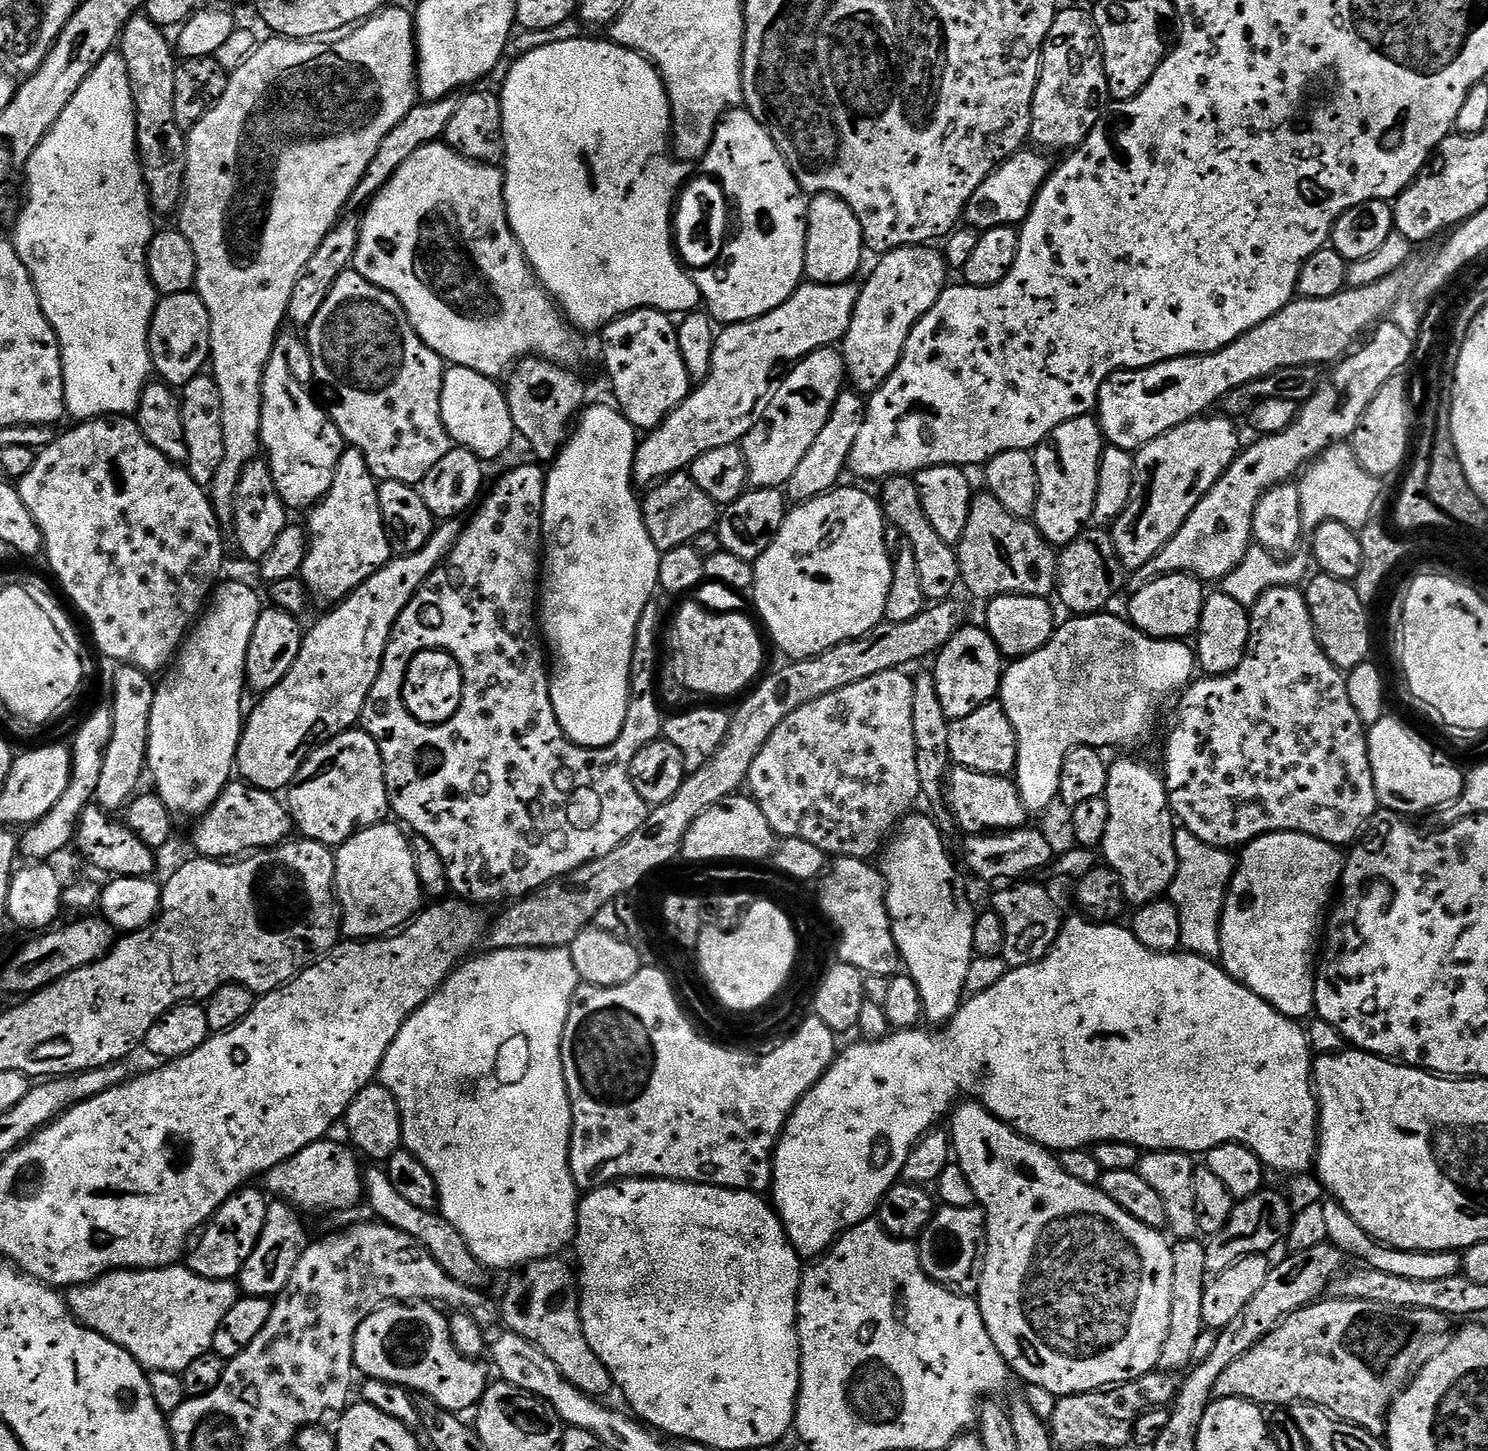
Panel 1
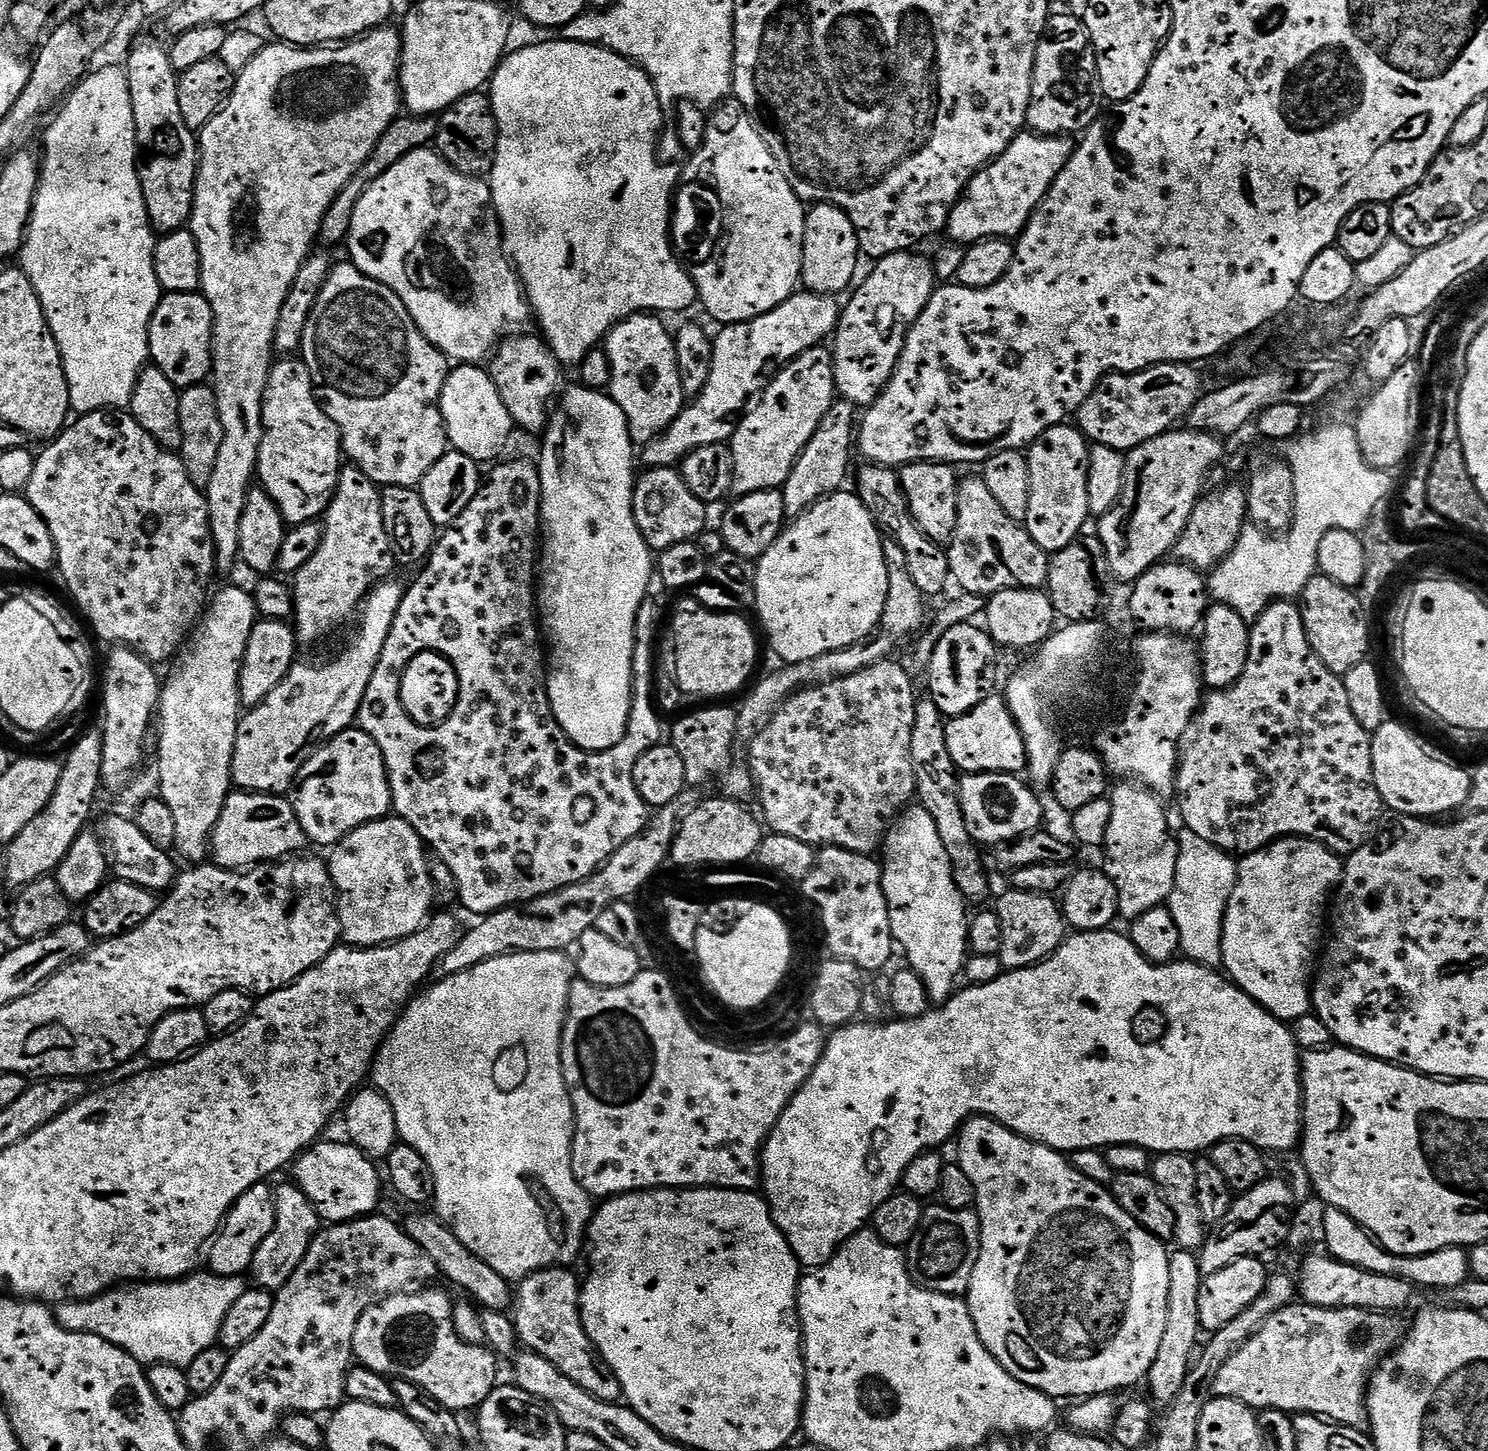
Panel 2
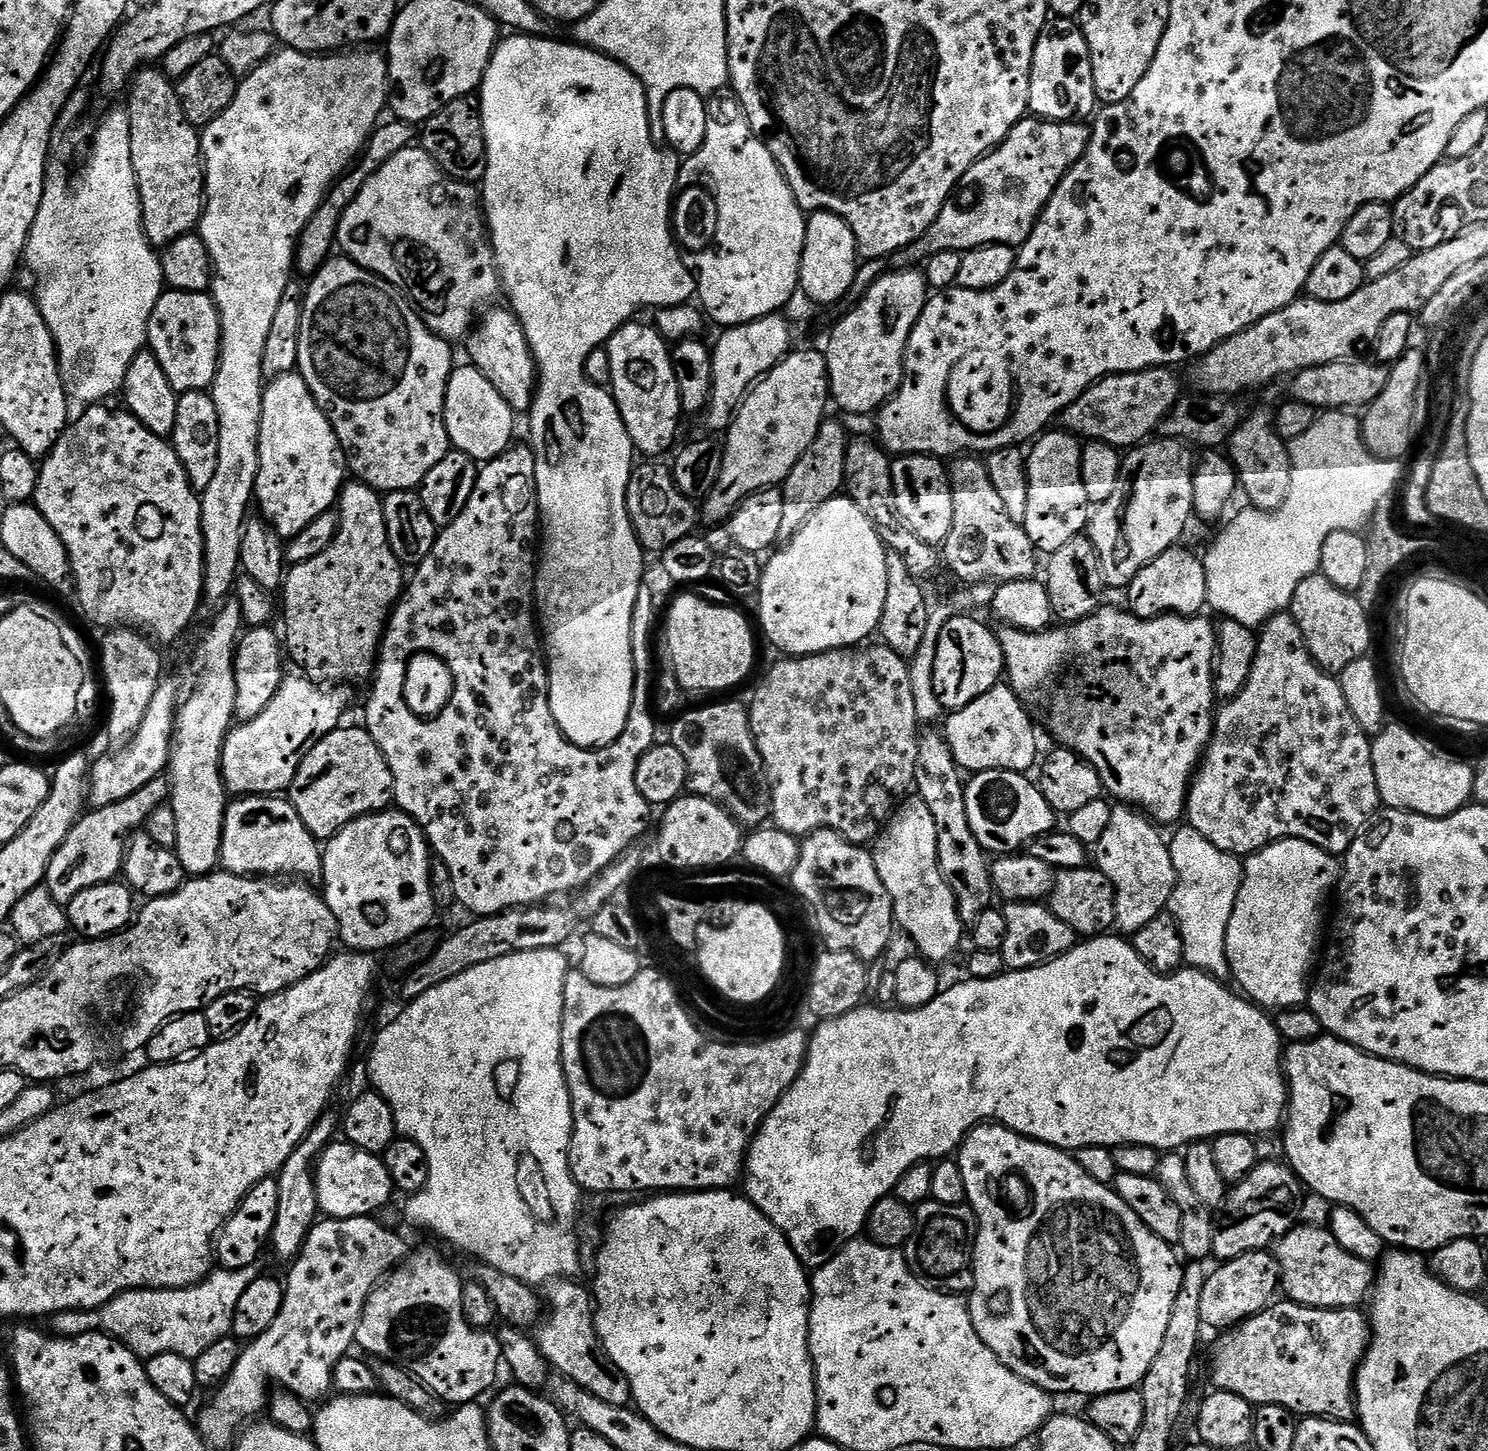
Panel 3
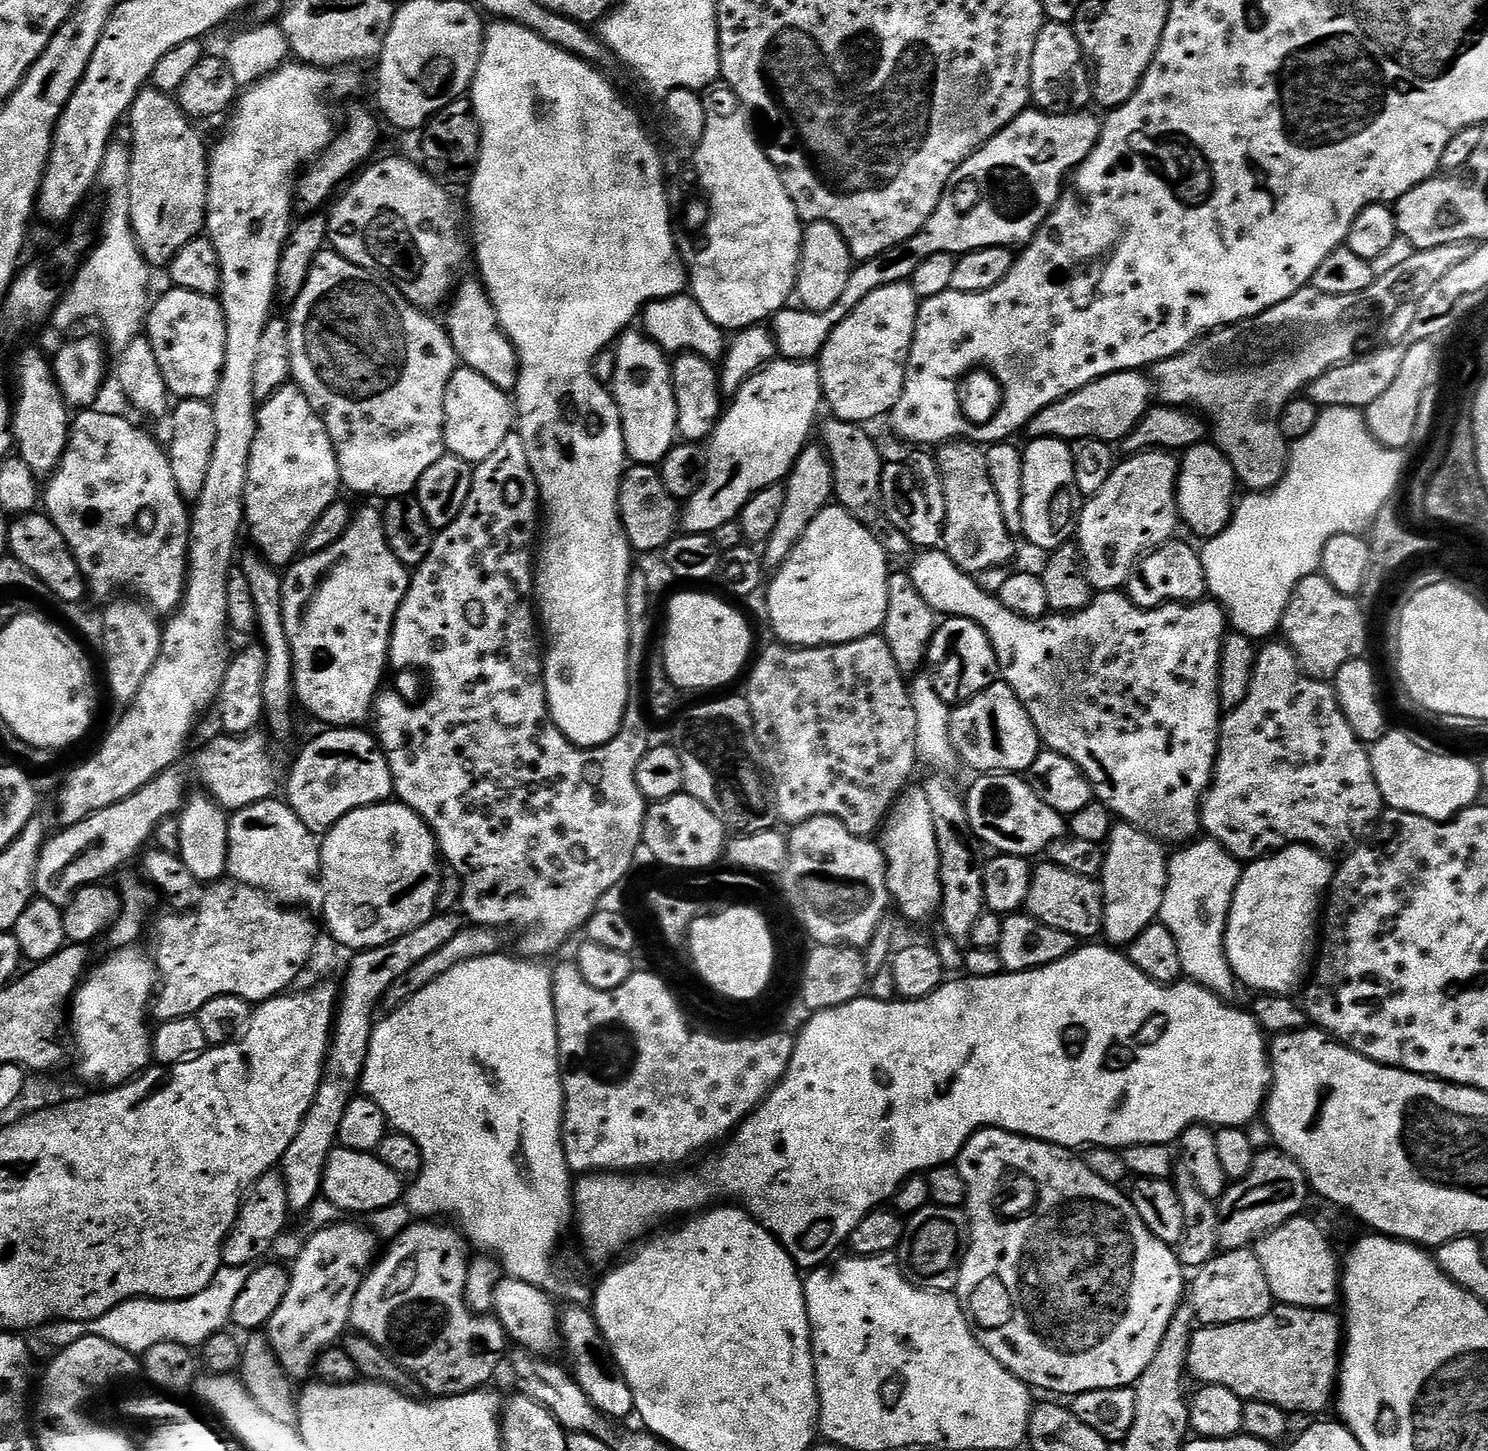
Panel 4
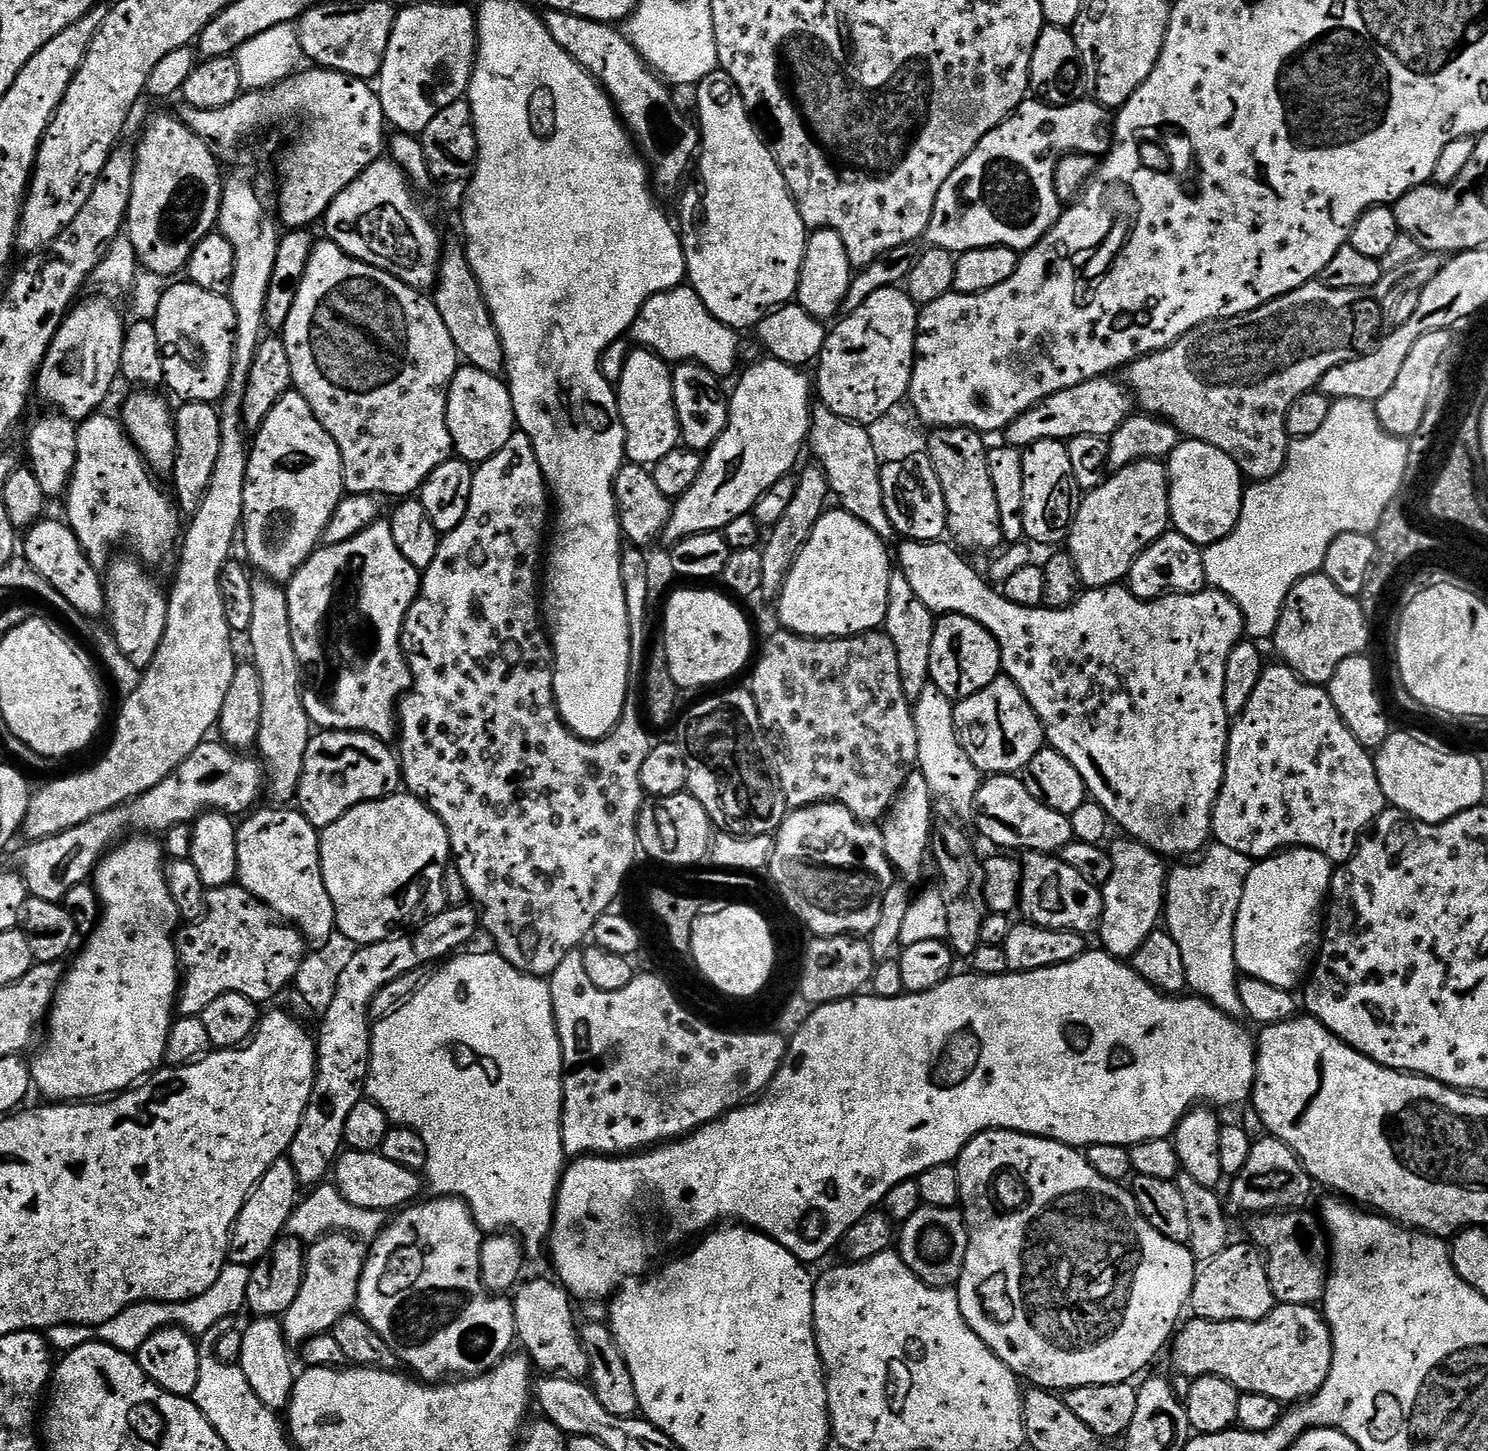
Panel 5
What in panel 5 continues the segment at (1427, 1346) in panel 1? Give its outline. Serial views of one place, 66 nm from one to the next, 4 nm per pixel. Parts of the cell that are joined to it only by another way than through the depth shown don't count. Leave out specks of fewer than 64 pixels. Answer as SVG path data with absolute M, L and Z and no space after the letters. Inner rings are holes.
M1277 1304L1266 1318L1254 1322L1192 1318L1186 1324L1175 1333L1171 1345L1172 1364L1181 1376L1217 1376L1230 1382L1241 1394L1253 1392L1281 1402L1303 1402L1316 1395L1330 1374L1332 1335L1323 1311L1311 1304Z

